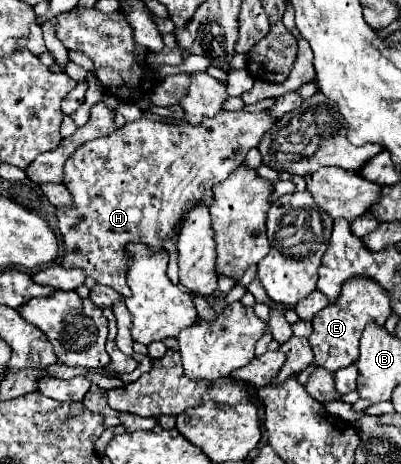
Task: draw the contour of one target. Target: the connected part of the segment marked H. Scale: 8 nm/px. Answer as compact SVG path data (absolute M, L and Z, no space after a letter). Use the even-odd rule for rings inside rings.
M245 110L221 112L221 116L213 116L201 126L191 126L189 122L169 124L141 118L117 128L113 134L103 136L101 140L83 144L65 162L65 186L73 194L73 206L57 208L59 232L63 234L63 240L67 244L67 254L61 264L65 268L81 268L97 284L109 286L123 298L127 298L129 286L125 282L125 246L129 242L143 242L153 250L161 250L161 240L167 238L173 228L179 228L179 220L185 208L189 208L189 200L205 200L205 204L211 204L211 188L217 182L225 180L237 166L241 166L247 152L255 148L277 122L279 118L275 118L269 110L257 114Z

